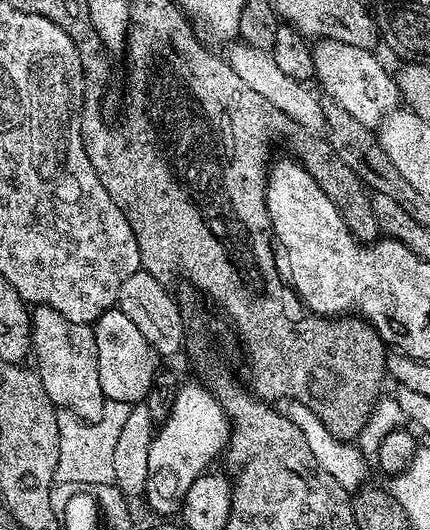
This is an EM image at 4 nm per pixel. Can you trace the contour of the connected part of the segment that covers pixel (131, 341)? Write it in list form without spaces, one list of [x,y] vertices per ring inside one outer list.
[[[118,307],[104,312],[94,322],[94,328],[98,343],[98,379],[102,383],[105,398],[109,401],[121,401],[130,407],[143,402],[155,385],[161,368],[159,365],[162,364],[154,347]]]

